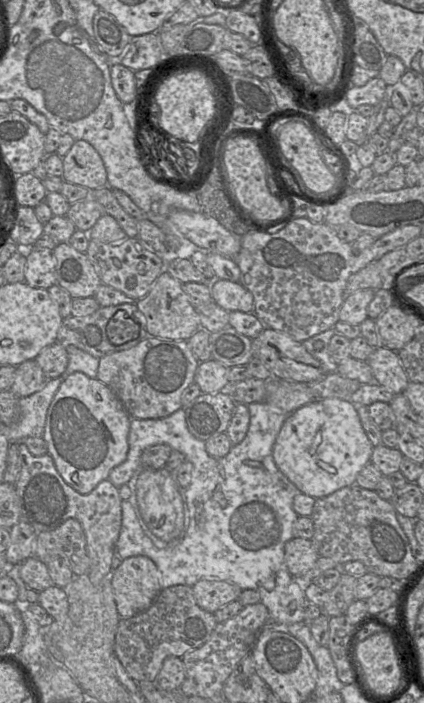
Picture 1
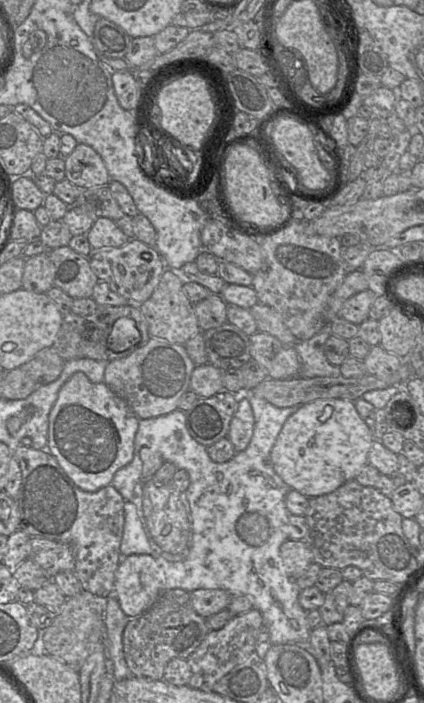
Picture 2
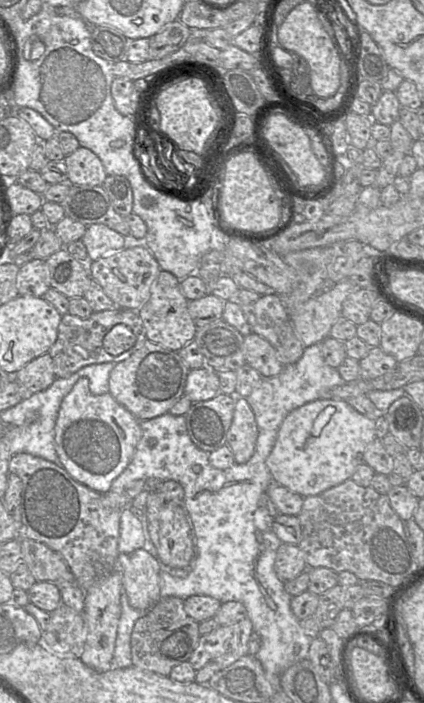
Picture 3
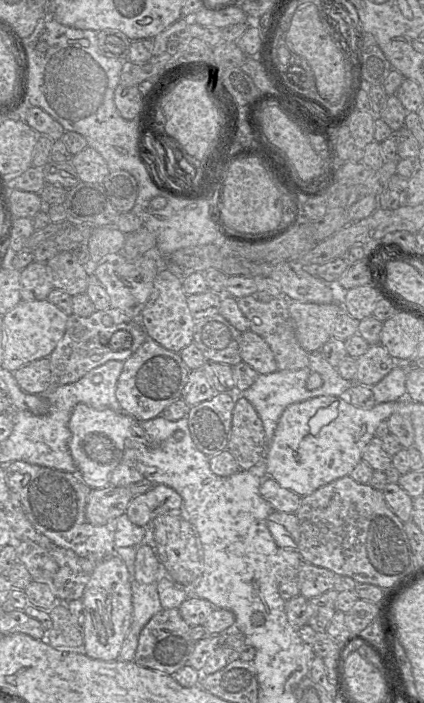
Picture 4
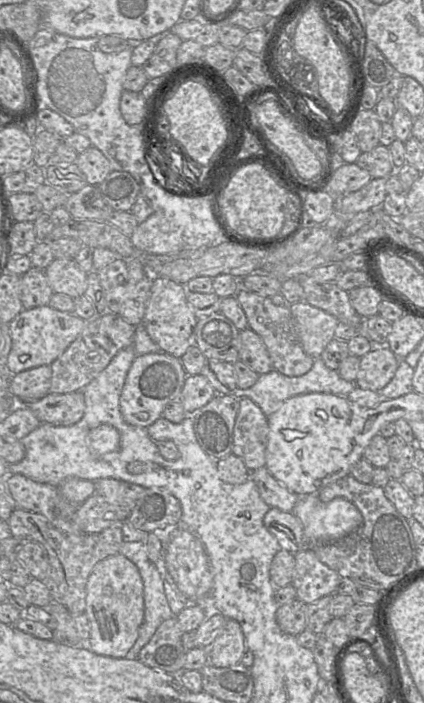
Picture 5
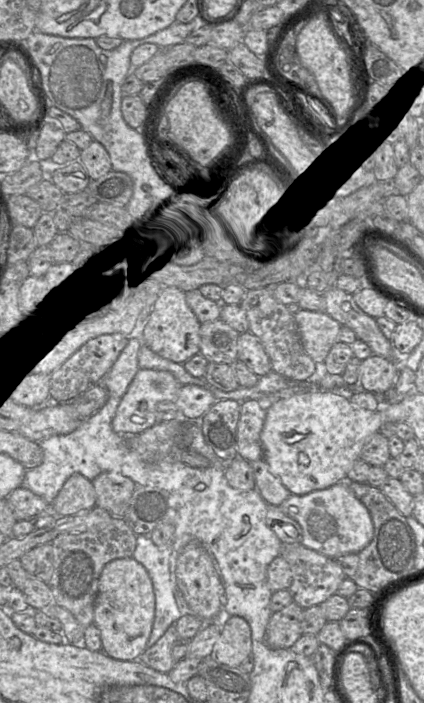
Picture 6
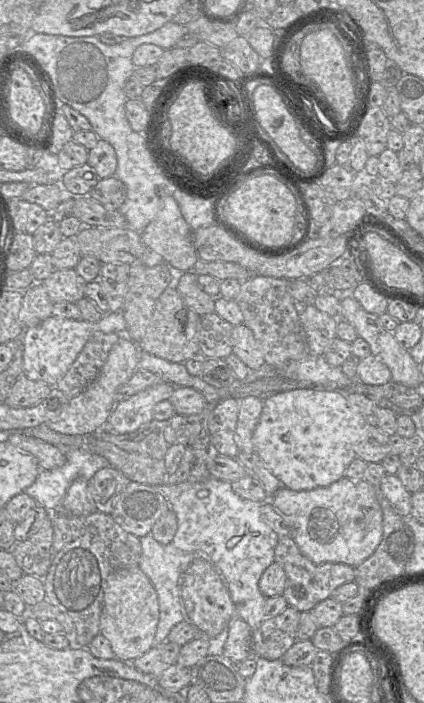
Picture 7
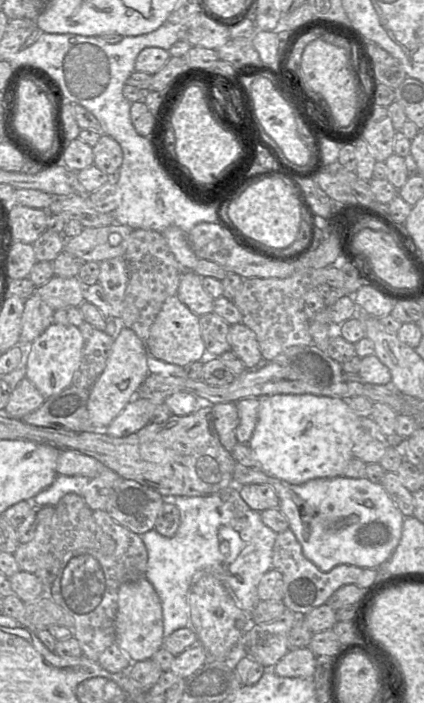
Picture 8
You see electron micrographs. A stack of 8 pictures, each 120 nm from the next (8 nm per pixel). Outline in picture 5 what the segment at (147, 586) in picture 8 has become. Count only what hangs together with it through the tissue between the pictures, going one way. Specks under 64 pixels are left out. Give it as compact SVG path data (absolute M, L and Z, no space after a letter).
M118 553L93 568L86 586L85 613L91 626L86 645L96 654L125 658L138 638L144 620L144 587L138 567Z

